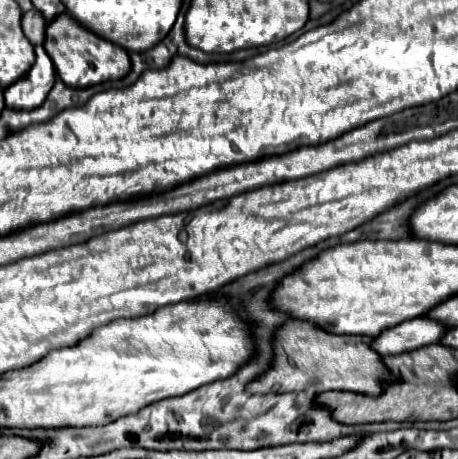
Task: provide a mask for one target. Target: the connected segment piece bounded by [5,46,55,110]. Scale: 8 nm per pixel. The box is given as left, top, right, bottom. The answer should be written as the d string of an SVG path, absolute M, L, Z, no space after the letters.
M35 46L37 60L27 76L5 88L5 106L13 110L39 108L55 84L55 66L45 54L43 46Z

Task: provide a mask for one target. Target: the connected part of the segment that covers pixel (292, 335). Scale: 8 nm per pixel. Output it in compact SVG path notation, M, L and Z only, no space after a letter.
M289 320L275 336L275 358L271 368L249 384L249 392L293 392L293 390L315 390L317 394L327 390L353 390L377 396L385 386L399 382L395 374L383 362L383 356L373 350L373 338L331 334L321 326L307 320Z

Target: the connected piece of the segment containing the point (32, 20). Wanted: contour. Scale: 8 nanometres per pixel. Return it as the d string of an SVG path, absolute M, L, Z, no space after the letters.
M29 10L23 14L23 32L31 44L43 44L45 38L45 20L37 10Z

